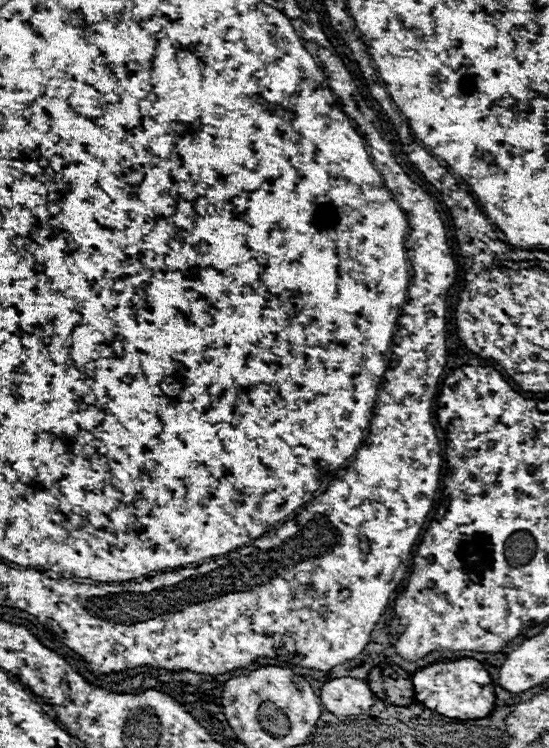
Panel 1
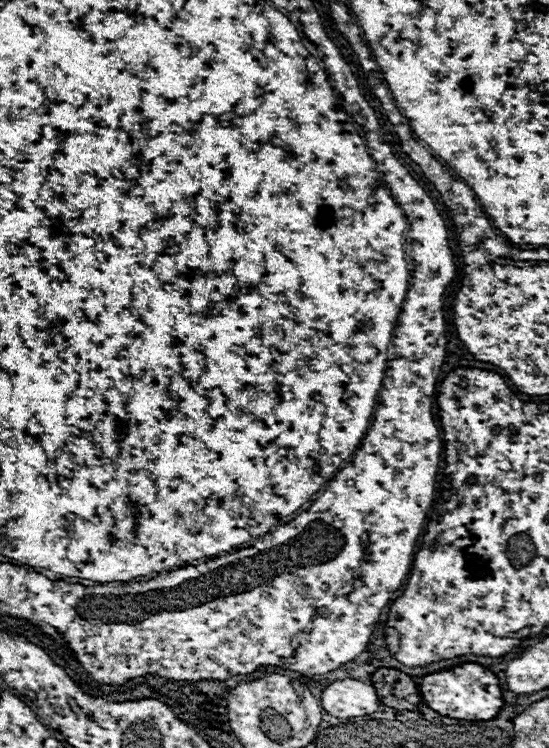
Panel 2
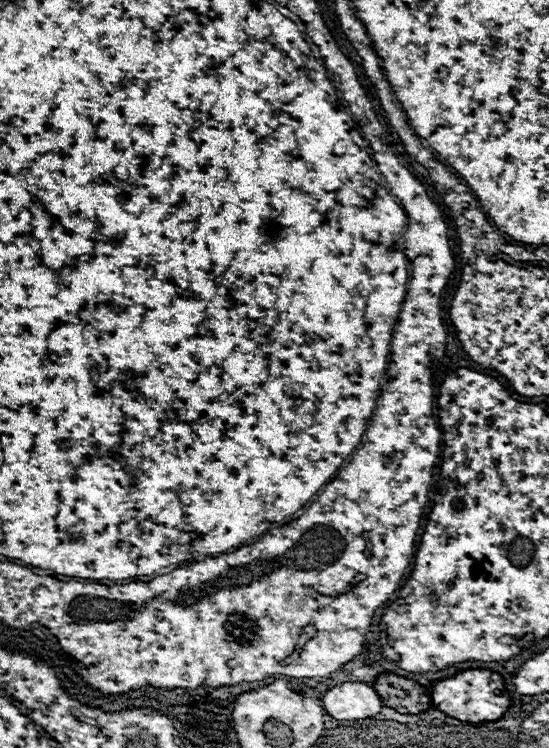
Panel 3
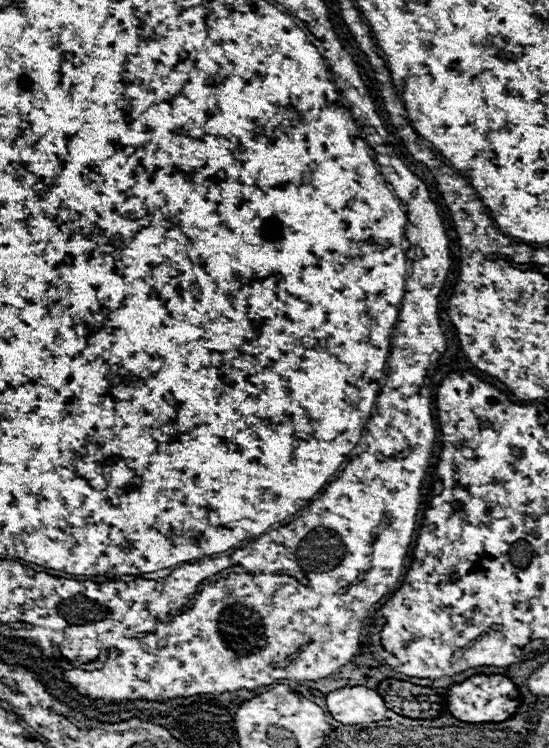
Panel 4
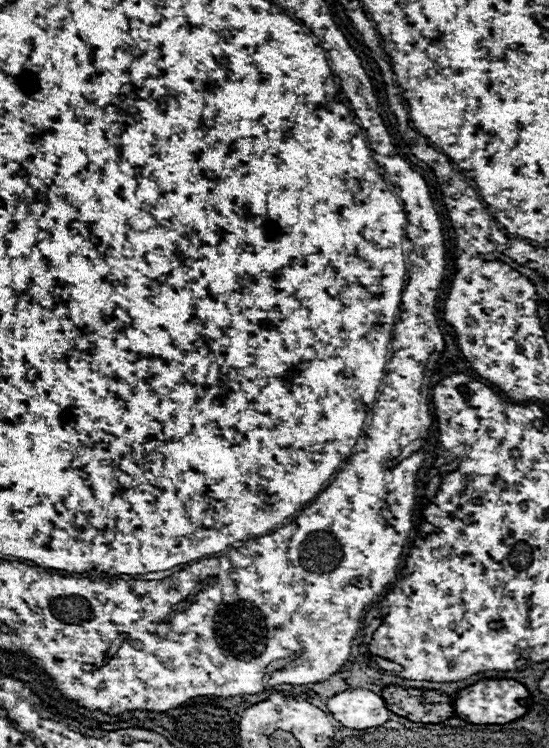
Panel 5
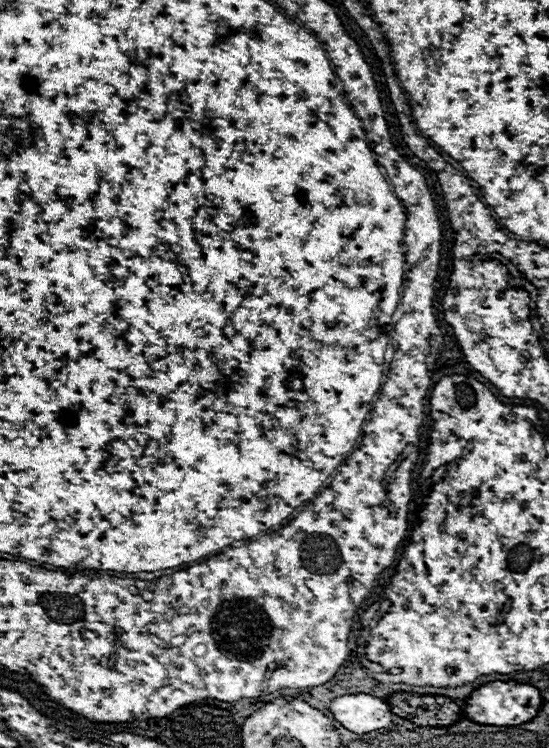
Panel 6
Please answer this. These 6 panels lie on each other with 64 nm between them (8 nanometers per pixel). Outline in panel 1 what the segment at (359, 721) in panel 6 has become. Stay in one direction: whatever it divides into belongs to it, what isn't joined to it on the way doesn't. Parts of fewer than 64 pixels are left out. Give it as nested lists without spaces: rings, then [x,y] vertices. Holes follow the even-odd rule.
[[[334,678],[328,680],[320,690],[324,708],[336,716],[356,716],[370,710],[374,694],[364,680],[358,678]]]

